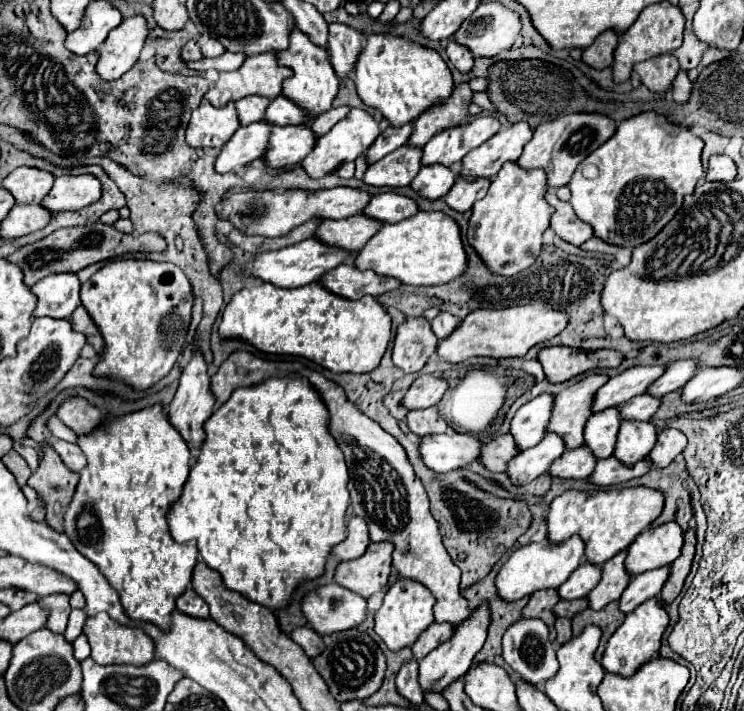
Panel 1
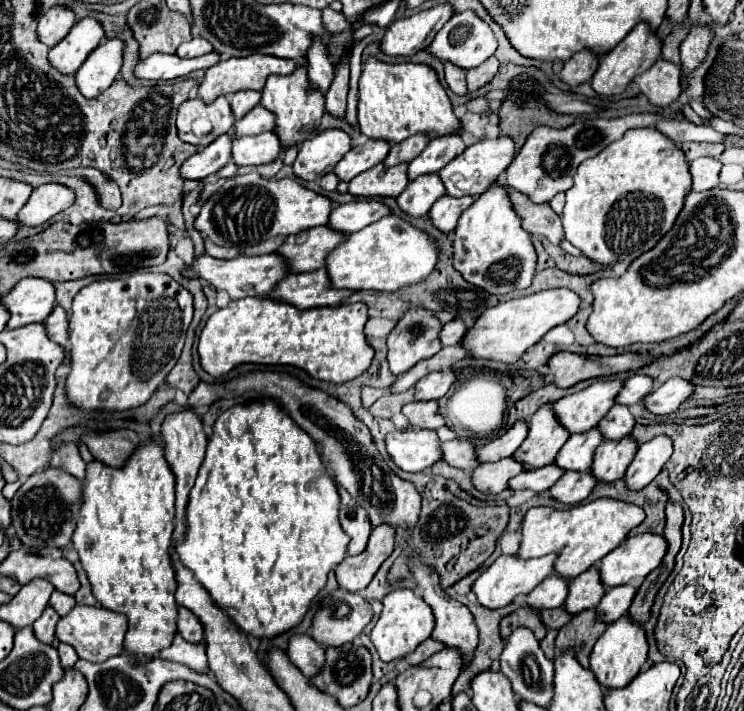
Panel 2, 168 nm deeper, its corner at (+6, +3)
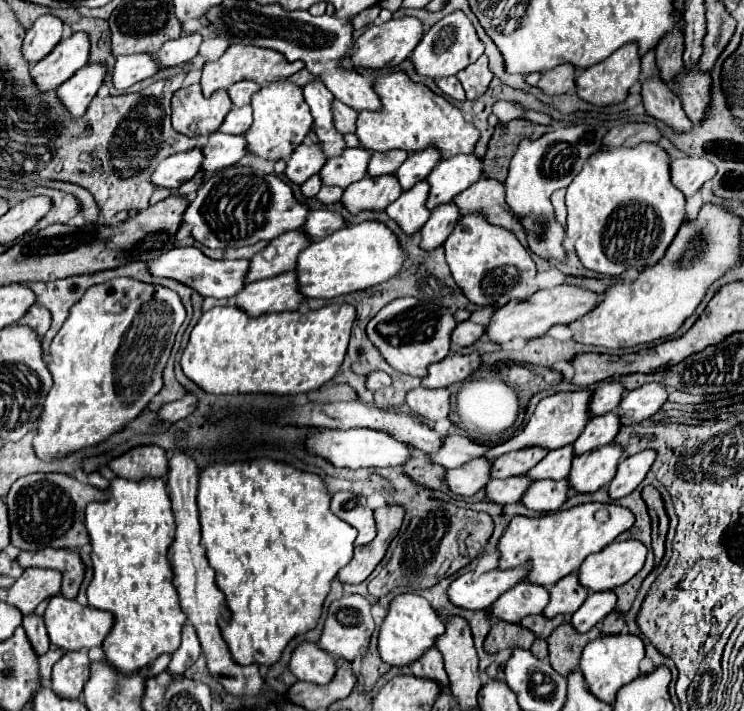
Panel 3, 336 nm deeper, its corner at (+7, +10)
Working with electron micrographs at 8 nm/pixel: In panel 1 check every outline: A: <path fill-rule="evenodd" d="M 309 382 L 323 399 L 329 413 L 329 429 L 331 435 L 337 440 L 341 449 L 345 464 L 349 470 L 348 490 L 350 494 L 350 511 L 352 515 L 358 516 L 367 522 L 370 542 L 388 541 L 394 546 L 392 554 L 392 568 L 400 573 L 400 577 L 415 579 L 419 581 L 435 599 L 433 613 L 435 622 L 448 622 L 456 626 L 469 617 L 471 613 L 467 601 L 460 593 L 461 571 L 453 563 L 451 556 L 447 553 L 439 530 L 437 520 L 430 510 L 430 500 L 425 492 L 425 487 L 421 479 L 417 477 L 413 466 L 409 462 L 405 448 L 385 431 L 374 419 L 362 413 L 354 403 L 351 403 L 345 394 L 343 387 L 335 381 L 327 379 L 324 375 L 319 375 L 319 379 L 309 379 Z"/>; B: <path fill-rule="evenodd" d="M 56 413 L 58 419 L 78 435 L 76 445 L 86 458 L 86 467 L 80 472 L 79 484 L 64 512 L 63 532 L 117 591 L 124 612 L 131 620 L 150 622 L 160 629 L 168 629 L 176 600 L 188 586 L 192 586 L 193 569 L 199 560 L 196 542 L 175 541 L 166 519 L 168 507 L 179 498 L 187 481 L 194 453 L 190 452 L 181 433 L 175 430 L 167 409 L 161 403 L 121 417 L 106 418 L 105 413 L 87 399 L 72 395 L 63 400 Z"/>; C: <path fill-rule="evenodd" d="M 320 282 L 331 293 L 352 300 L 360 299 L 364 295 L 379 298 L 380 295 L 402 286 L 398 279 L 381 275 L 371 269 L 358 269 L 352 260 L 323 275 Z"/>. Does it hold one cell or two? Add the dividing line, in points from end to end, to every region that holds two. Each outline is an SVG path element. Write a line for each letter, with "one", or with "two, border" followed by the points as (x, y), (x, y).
A: one
B: two, border (105, 418), (88, 432), (78, 435)
C: one

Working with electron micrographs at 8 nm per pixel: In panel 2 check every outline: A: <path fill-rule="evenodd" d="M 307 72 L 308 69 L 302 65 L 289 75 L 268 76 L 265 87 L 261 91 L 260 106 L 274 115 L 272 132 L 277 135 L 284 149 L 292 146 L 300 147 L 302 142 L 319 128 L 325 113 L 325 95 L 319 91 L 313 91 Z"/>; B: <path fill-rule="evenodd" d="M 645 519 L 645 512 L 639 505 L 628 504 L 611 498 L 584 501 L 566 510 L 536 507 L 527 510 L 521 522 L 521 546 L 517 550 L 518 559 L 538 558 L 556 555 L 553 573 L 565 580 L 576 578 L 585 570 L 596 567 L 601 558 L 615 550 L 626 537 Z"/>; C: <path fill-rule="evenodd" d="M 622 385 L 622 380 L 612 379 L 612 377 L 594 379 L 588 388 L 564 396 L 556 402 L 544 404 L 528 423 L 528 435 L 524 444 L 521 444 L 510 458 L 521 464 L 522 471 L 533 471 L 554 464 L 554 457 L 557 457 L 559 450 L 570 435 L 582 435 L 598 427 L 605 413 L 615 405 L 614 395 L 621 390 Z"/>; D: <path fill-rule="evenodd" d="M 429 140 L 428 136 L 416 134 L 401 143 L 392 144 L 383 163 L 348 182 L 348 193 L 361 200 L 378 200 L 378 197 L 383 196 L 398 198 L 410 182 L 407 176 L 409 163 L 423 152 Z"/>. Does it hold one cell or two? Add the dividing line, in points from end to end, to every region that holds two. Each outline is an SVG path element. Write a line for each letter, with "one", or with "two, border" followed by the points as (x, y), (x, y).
A: one
B: one
C: two, border (551, 403), (550, 410), (554, 417), (570, 434)
D: two, border (381, 163), (387, 167), (401, 162), (407, 165)

